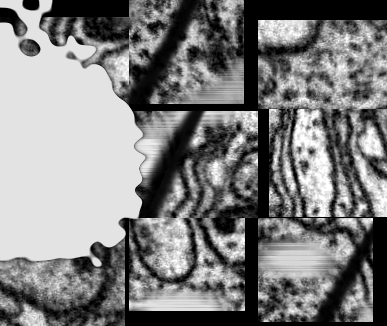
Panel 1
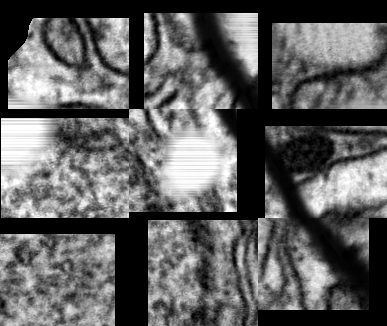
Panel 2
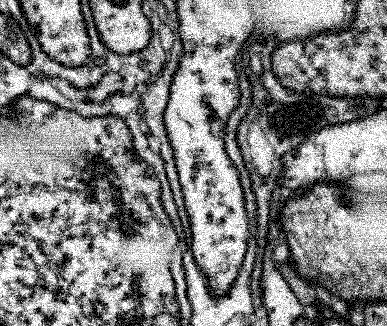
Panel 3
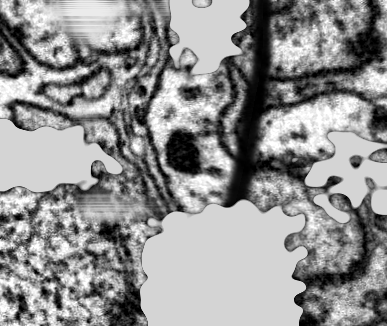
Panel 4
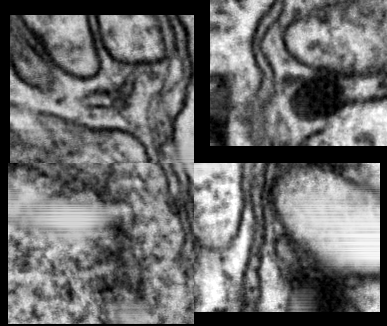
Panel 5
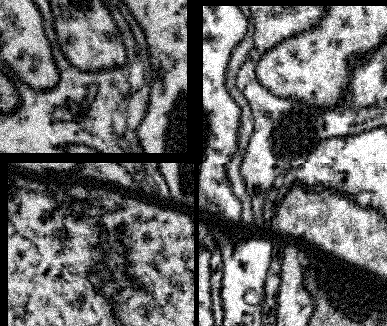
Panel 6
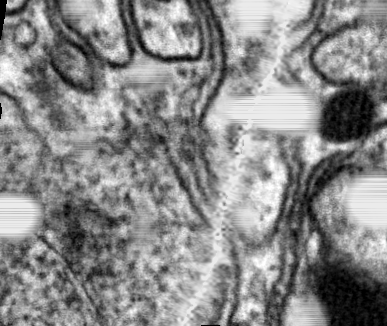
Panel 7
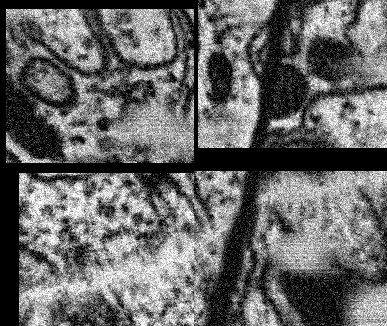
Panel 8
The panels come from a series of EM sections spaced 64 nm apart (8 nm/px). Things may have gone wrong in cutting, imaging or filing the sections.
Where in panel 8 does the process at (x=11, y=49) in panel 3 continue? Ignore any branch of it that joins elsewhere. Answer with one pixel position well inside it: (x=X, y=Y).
(x=44, y=79)

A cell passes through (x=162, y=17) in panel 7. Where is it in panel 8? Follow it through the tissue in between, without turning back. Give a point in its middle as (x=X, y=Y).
(x=143, y=32)

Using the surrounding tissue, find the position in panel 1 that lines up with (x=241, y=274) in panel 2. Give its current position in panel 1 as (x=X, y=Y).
(x=277, y=169)

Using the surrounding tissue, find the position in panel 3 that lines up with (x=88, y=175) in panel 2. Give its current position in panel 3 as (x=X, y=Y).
(x=45, y=175)

